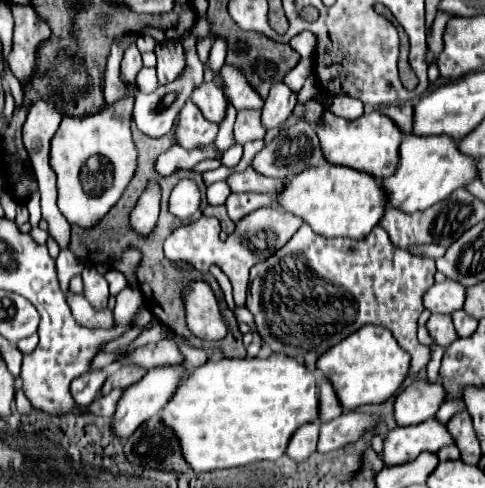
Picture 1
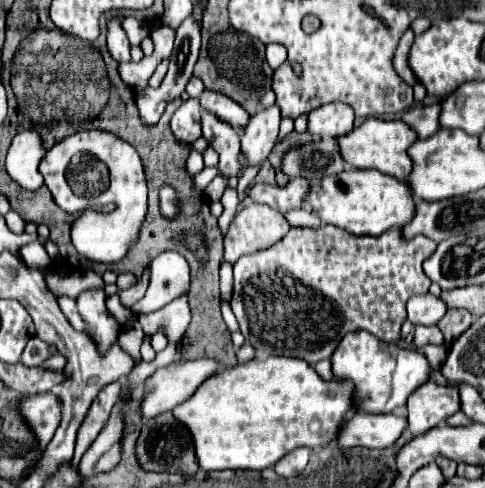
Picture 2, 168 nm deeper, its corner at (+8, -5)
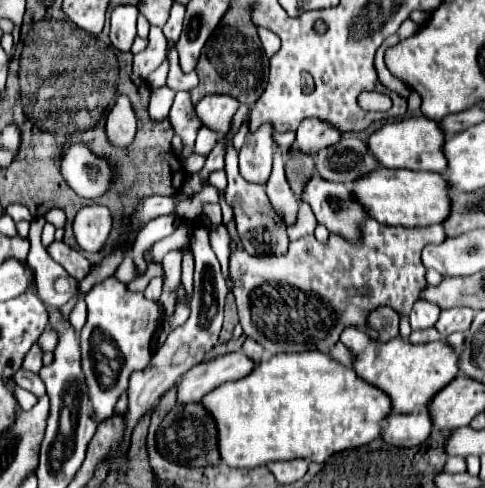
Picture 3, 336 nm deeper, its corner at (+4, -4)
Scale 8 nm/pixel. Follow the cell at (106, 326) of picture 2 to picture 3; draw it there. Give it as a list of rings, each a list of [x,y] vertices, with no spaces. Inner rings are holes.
[[[108,277],[106,281],[94,285],[86,295],[86,305],[88,321],[80,333],[82,371],[88,385],[92,419],[100,423],[112,417],[116,401],[128,391],[130,375],[148,367],[154,353],[152,335],[156,335],[156,327],[162,321],[162,311],[156,301],[146,299],[144,293],[130,291],[126,283],[116,277]],[[150,309],[154,309],[154,321],[150,317]]]

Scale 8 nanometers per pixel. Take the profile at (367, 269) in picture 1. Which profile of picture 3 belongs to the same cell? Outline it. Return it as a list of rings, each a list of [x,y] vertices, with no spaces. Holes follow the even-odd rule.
[[[376,219],[364,221],[362,225],[362,243],[350,243],[340,235],[330,235],[328,243],[316,241],[314,235],[300,237],[290,243],[286,255],[280,257],[256,257],[248,255],[244,249],[236,249],[230,255],[230,279],[232,295],[236,297],[240,325],[244,333],[258,341],[268,353],[286,353],[286,351],[330,351],[344,327],[366,325],[366,317],[372,309],[388,305],[400,315],[408,315],[420,291],[428,285],[424,279],[424,265],[420,253],[428,243],[440,243],[446,239],[442,225],[430,227],[392,227],[380,225]]]

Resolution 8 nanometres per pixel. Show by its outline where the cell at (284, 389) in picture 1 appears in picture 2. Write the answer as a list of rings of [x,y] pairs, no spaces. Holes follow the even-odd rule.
[[[266,358],[250,360],[236,364],[232,368],[220,368],[212,374],[198,390],[172,410],[174,418],[188,426],[194,442],[194,454],[200,470],[264,470],[274,466],[282,456],[292,452],[298,446],[328,446],[334,442],[336,432],[346,418],[346,412],[352,410],[352,384],[350,382],[324,382],[312,366],[298,358]]]

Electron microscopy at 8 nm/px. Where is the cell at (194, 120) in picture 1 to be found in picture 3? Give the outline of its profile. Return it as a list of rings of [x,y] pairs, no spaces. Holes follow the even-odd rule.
[[[176,93],[170,115],[168,115],[174,133],[182,139],[182,153],[180,159],[184,161],[194,153],[194,139],[196,139],[196,129],[202,127],[200,119],[194,115],[194,105],[190,101],[188,93]]]

